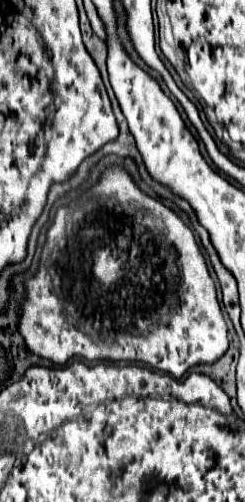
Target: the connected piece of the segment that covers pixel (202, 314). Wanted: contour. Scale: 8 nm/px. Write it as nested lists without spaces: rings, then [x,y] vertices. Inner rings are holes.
[[[110,167],[102,179],[108,183],[98,183],[82,199],[56,211],[38,271],[24,281],[18,331],[28,349],[58,365],[70,357],[136,361],[176,379],[196,363],[218,361],[229,347],[228,327],[191,228],[158,198],[142,193],[124,169]],[[100,189],[110,189],[110,197],[102,197]]]

